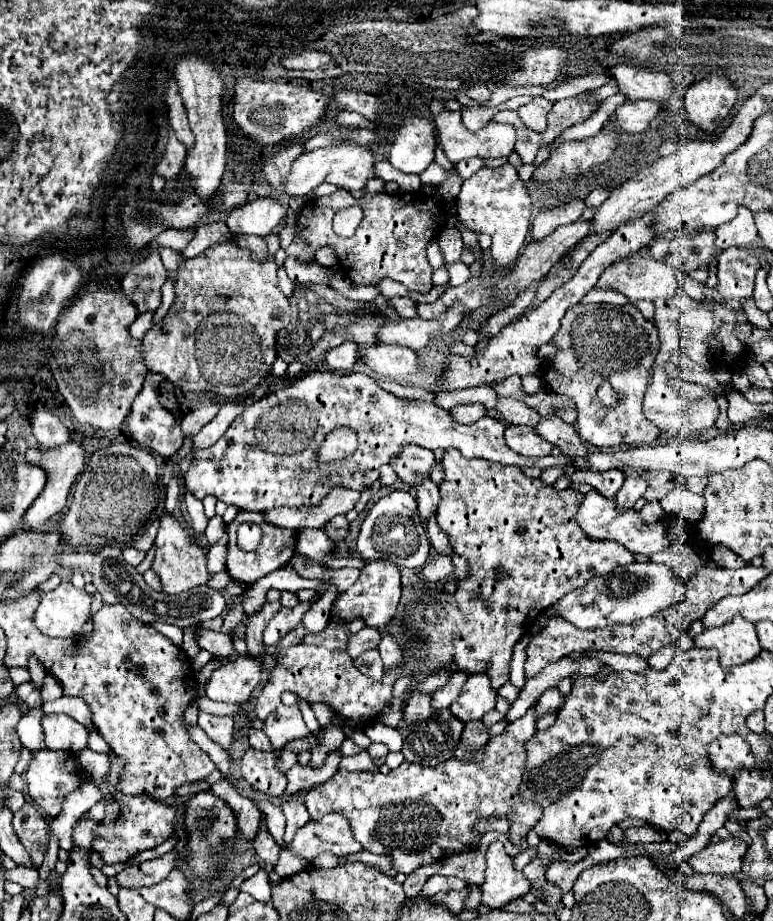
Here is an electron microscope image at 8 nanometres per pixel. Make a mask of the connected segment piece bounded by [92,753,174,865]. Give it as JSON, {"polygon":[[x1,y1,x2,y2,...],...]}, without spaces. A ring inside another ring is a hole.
{"polygon":[[110,753,110,773,106,779,96,779,96,785,102,789,102,795,106,799,106,817,100,821,100,827,96,829,96,843,92,845,94,851,98,851,104,859,104,863,124,863,132,855,156,849,162,845,174,831,174,809,170,805,164,805,160,801,154,801,150,795,142,793,138,797,128,797,116,791,116,783,120,781,120,773,124,769,124,763,116,759,116,755]]}

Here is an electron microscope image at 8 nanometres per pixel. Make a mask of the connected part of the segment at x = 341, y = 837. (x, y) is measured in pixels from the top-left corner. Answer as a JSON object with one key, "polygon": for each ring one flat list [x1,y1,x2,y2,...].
{"polygon":[[336,813,324,815,324,819,304,825,288,847,308,861,326,851,340,857,362,851,362,845,352,837,348,819]]}

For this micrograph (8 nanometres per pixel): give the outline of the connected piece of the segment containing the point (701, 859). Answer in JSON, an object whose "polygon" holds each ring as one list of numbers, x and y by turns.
{"polygon":[[728,837,716,845,708,845,690,857,690,865,696,873,738,875,748,845,736,837]]}

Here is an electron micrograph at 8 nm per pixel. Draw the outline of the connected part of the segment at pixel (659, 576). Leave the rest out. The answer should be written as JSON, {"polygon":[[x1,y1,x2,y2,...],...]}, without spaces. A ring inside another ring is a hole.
{"polygon":[[634,561,626,567,624,565,616,567,612,573,604,577,590,579,584,587,564,595,564,599,560,599,554,605,554,609,558,617,568,619,572,625,580,629,596,629,596,627,632,623,636,619,652,617,654,613,684,601,684,595,686,595,686,581,672,575,672,569,668,565,652,563,652,561,646,563]]}

